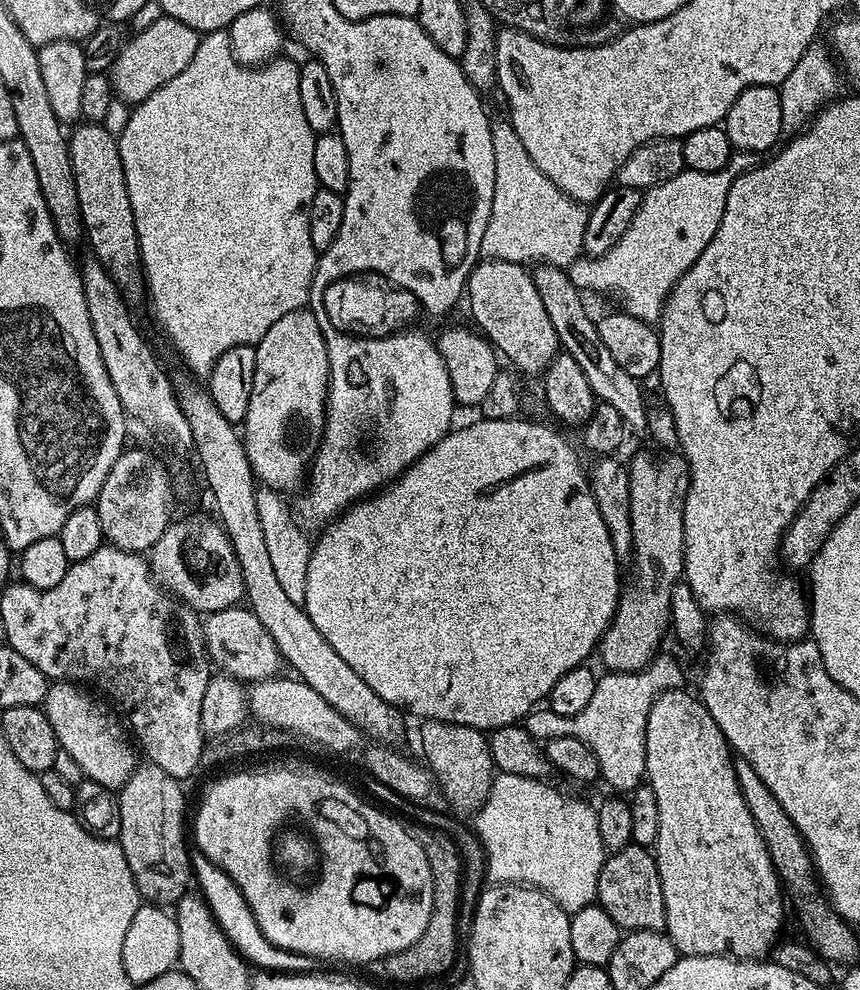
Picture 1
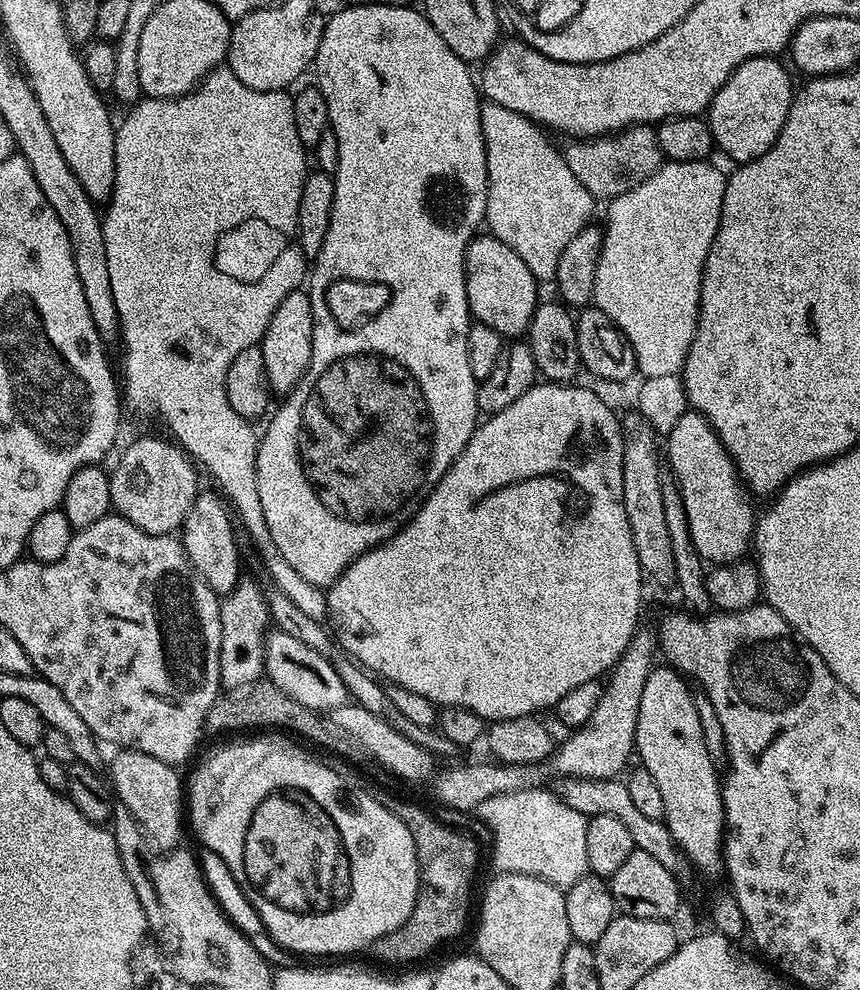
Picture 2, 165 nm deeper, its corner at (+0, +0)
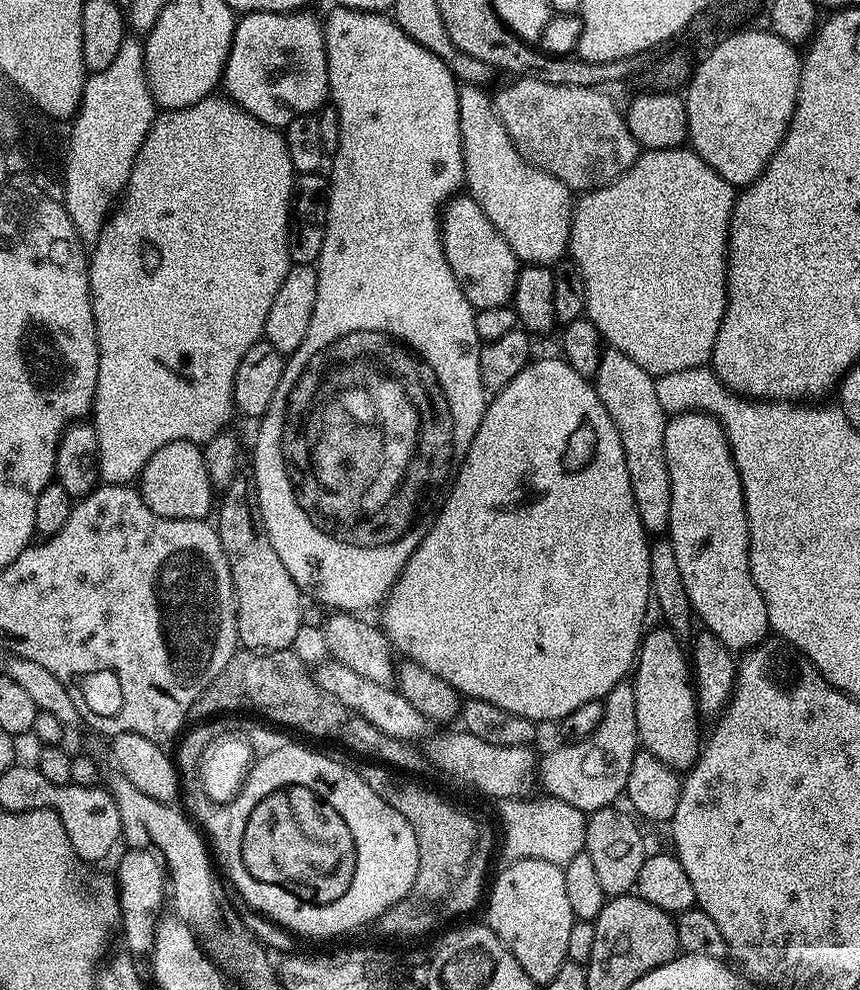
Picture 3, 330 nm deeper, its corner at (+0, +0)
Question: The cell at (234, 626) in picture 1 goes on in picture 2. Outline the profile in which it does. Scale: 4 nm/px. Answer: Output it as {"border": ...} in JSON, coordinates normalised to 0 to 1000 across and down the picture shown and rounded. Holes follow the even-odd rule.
{"border":[[[316,636],[307,643],[307,683],[310,690],[363,718],[386,721],[392,715],[406,710],[407,704],[398,685],[393,683],[392,672],[381,668],[379,663],[376,658],[363,656],[338,640]]]}

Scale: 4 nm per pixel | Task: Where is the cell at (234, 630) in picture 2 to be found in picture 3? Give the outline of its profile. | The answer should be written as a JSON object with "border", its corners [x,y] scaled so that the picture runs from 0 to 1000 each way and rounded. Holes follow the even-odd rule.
{"border":[[[276,479],[272,487],[259,494],[255,502],[253,516],[249,521],[249,532],[258,547],[258,556],[263,556],[263,568],[267,568],[270,587],[274,597],[274,644],[285,656],[295,659],[329,659],[341,654],[340,649],[349,642],[349,629],[356,626],[355,611],[349,611],[351,599],[348,592],[337,584],[333,572],[328,572],[328,564],[319,557],[314,543],[307,534],[302,508],[300,507],[300,491],[292,479]]]}

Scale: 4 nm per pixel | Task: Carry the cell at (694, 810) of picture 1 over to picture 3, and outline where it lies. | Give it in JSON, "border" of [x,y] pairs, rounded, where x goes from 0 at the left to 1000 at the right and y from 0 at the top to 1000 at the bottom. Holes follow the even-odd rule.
{"border":[[[766,632],[759,638],[758,635],[750,637],[733,687],[737,717],[741,718],[741,741],[748,759],[760,762],[760,766],[787,778],[803,776],[816,759],[816,727],[809,717],[802,667],[795,655],[793,647],[773,632]]]}

